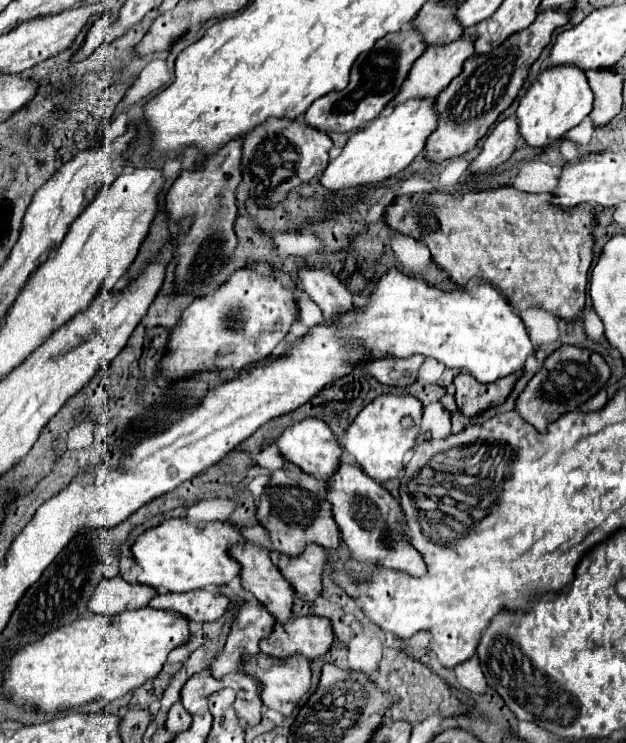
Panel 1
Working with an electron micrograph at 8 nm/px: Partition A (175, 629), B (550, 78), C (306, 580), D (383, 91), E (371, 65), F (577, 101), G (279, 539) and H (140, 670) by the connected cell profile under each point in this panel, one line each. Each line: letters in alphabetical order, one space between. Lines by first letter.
A H
B F
C
D E
G

